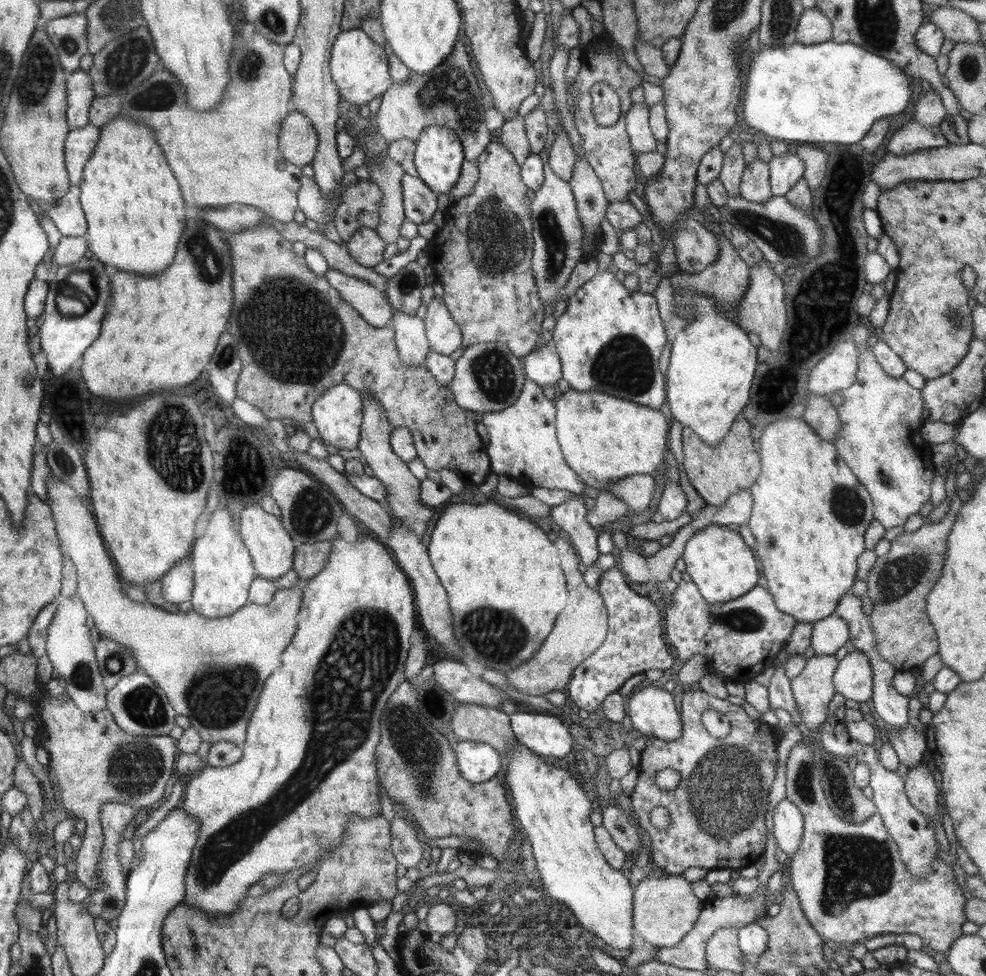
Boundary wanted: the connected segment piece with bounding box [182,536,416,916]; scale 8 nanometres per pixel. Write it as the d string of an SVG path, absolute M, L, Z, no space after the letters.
M338 536L331 543L332 551L325 567L303 587L302 604L296 616L297 631L292 642L280 656L282 660L280 670L276 670L266 680L266 686L255 704L254 712L250 715L245 746L242 748L242 760L224 768L207 765L188 778L184 790L184 811L200 821L200 833L185 876L186 896L182 902L205 910L209 916L234 912L240 901L246 899L250 886L258 884L265 874L275 872L282 877L305 864L315 866L321 860L323 850L343 843L344 831L348 827L350 817L375 818L380 815L379 778L374 756L381 737L380 716L392 692L398 688L398 684L404 682L404 662L410 648L410 634L414 632L416 624L415 596L408 577L397 565L391 552L380 542L376 542L372 537L362 537L356 543L348 543Z

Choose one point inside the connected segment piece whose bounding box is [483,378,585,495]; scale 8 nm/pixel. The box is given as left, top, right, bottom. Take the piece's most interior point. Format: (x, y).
(523, 444)

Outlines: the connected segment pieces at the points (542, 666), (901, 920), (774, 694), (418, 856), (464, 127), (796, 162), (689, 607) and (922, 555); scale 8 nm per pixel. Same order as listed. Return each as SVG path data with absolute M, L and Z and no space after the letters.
M557 537L553 546L556 548L566 580L568 580L568 608L564 608L564 616L557 619L554 630L546 638L536 656L504 672L510 686L530 696L543 696L552 690L565 691L574 669L586 660L601 644L607 635L607 608L601 594L590 589L582 578L580 561L568 539Z
M801 741L790 750L790 754L786 762L786 799L790 800L790 802L792 802L792 804L800 810L804 820L802 842L800 848L792 854L792 860L790 860L791 866L787 873L789 883L792 884L792 888L796 892L801 909L803 910L805 917L808 919L808 922L814 927L814 930L816 930L816 932L824 938L824 940L834 946L839 946L845 942L857 944L861 942L864 943L867 939L871 939L875 935L881 934L918 934L918 936L924 940L924 944L928 944L932 950L942 952L946 955L948 949L952 946L952 943L963 934L961 928L967 921L964 912L965 902L967 899L964 897L963 890L957 884L952 868L946 865L946 863L937 855L933 858L931 866L929 866L923 874L920 874L920 877L914 877L914 874L909 874L904 862L902 862L898 845L890 836L886 826L883 824L882 818L878 814L870 816L870 818L866 819L866 821L862 823L852 823L850 821L844 821L844 819L840 819L840 817L832 813L832 810L826 801L820 782L818 767L814 764L813 756L812 750L810 750L810 745L808 746Z
M788 653L787 659L782 662L775 670L774 675L770 680L770 684L767 687L768 701L771 708L781 708L788 711L794 722L801 722L802 715L798 710L798 705L793 695L791 688L791 679L785 674L785 663L794 655Z
M394 816L390 821L390 833L391 851L397 863L407 869L417 867L424 854L418 828L410 820Z
M458 39L452 54L440 64L440 67L426 75L410 72L404 84L390 85L382 95L377 115L372 119L377 132L388 144L400 139L412 139L412 142L416 142L427 126L447 126L459 136L465 160L477 160L488 146L491 132L484 122L482 92L472 72L474 66L473 60L470 64L466 46Z
M788 152L774 155L769 161L769 183L774 196L787 196L791 188L803 178L805 171L802 159Z
M683 579L662 613L666 614L663 616L663 637L676 659L686 661L701 654L705 656L709 670L722 672L728 680L744 683L752 681L766 667L773 666L776 654L784 648L794 626L799 623L793 616L778 610L768 589L759 585L724 604L710 604L692 581Z
M954 494L944 518L938 523L926 520L917 531L898 535L891 542L890 551L886 555L878 556L869 572L866 580L868 590L865 594L872 599L874 605L874 610L868 616L877 640L877 649L881 657L890 661L898 671L912 670L938 653L939 642L927 615L926 599L942 574L946 540L960 506L962 500Z

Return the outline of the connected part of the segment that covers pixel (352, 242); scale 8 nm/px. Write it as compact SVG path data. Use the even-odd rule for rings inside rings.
M359 228L347 241L347 249L357 264L375 268L384 260L386 244L372 228Z

